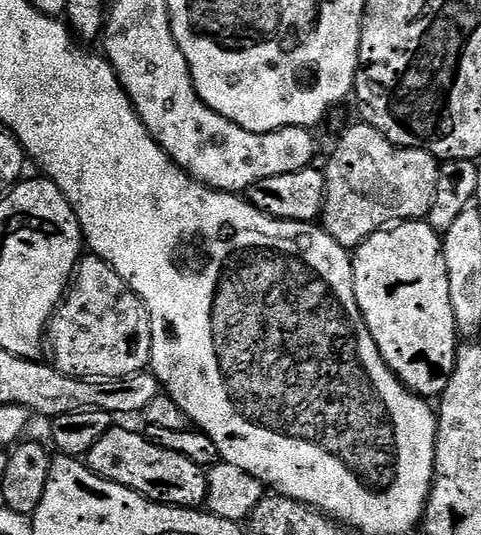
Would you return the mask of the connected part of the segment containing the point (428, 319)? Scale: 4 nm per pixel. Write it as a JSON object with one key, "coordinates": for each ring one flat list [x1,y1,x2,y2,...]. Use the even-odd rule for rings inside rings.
{"coordinates":[[426,220,400,222,378,230,354,247,351,267,355,299,385,364,412,394,418,394,424,400,438,399,449,384,449,376,453,376,457,349,457,331,453,304,449,304,449,276,441,235]]}

